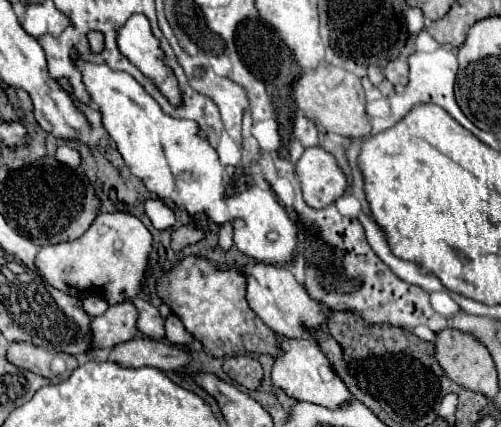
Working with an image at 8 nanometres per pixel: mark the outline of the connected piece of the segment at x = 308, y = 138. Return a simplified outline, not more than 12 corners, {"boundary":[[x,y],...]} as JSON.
{"boundary":[[306,117],[296,119],[292,135],[302,147],[320,139],[316,125]]}

